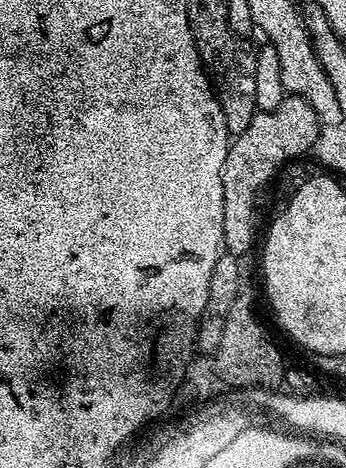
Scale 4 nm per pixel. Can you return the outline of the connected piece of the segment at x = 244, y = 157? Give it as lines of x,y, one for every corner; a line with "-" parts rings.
286,97
273,111
259,111
246,125
241,135
228,144
226,161
222,165
222,229
223,250
243,257
256,239
256,194
272,179
272,174
287,159
304,155
316,146
321,122
301,99

